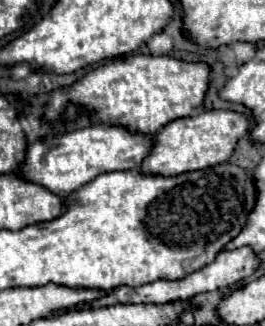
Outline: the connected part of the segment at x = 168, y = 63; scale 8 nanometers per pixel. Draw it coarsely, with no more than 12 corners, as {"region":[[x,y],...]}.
{"region":[[161,54],[117,58],[69,92],[101,122],[157,134],[205,104],[211,66]]}

